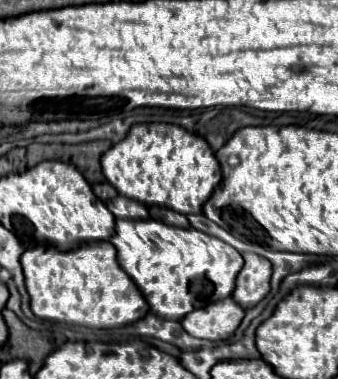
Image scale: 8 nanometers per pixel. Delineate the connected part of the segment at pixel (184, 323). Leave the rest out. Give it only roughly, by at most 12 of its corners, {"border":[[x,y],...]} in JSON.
{"border":[[221,299],[179,323],[197,339],[227,341],[243,309]]}

